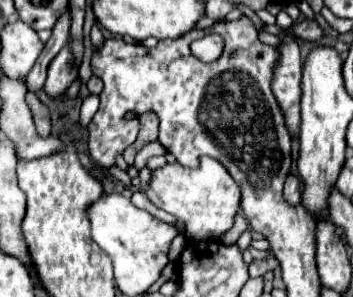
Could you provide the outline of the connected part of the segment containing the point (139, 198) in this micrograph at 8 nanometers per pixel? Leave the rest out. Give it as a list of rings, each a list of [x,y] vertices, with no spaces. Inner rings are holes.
[[[140,191],[132,195],[132,203],[134,203],[136,207],[140,207],[140,209],[144,209],[144,211],[152,213],[154,217],[158,217],[158,219],[162,219],[162,221],[168,221],[168,223],[172,223],[172,225],[174,225],[174,221],[176,221],[170,213],[164,213],[162,209],[158,209],[156,205],[152,205],[152,203],[148,201],[148,197],[146,197],[144,193],[140,193]]]

